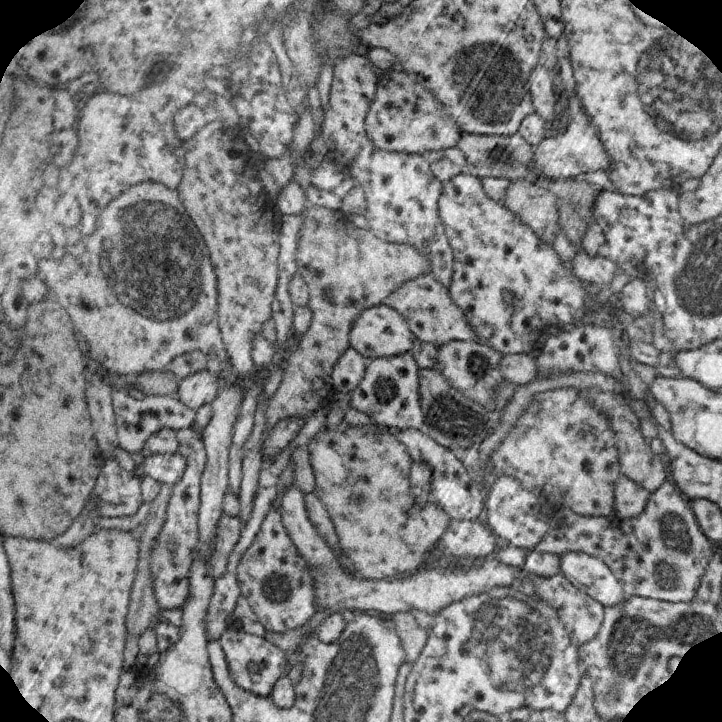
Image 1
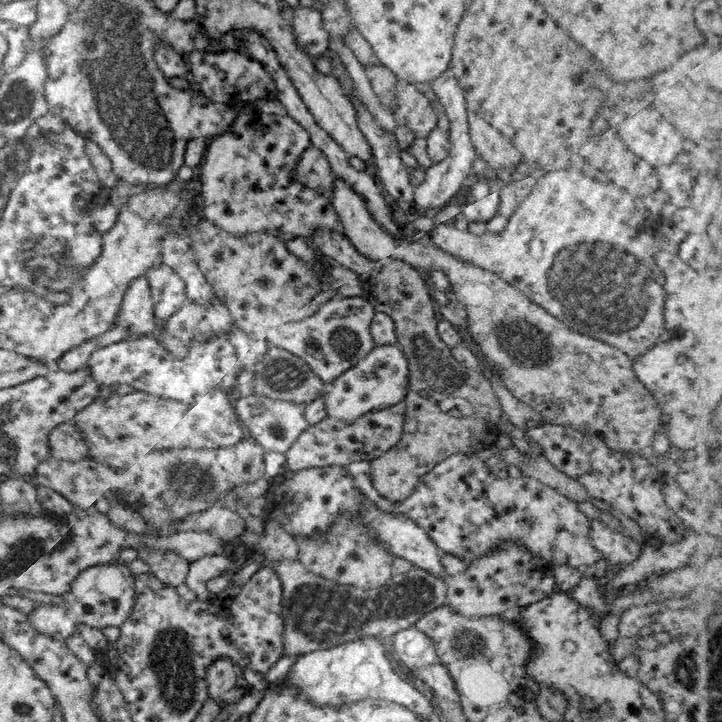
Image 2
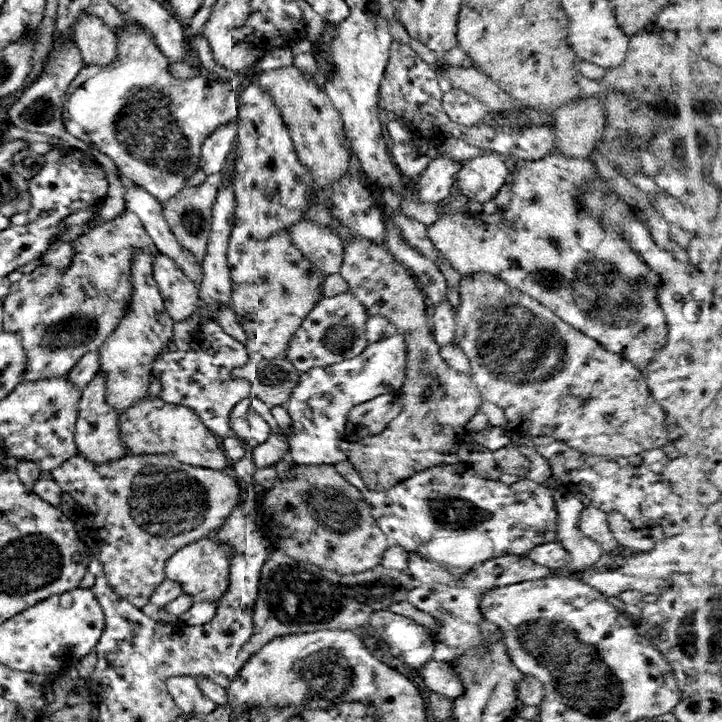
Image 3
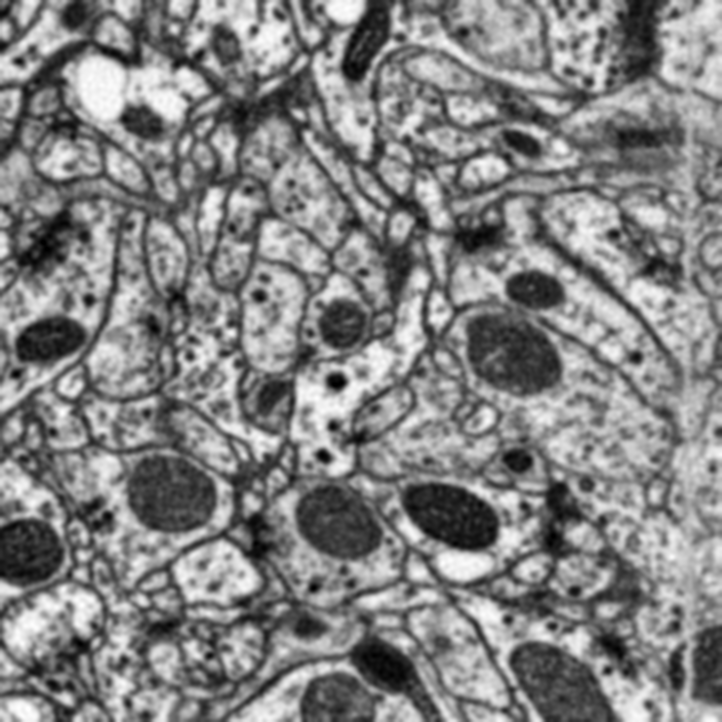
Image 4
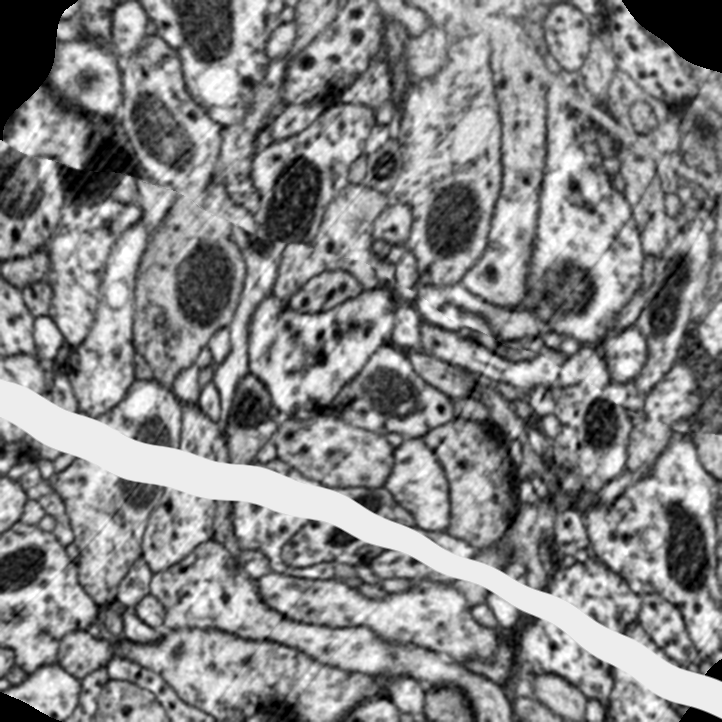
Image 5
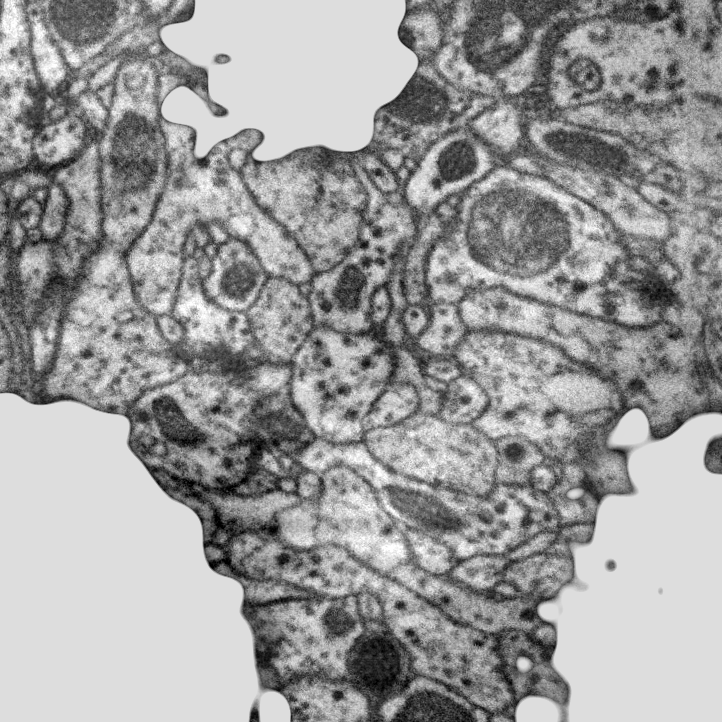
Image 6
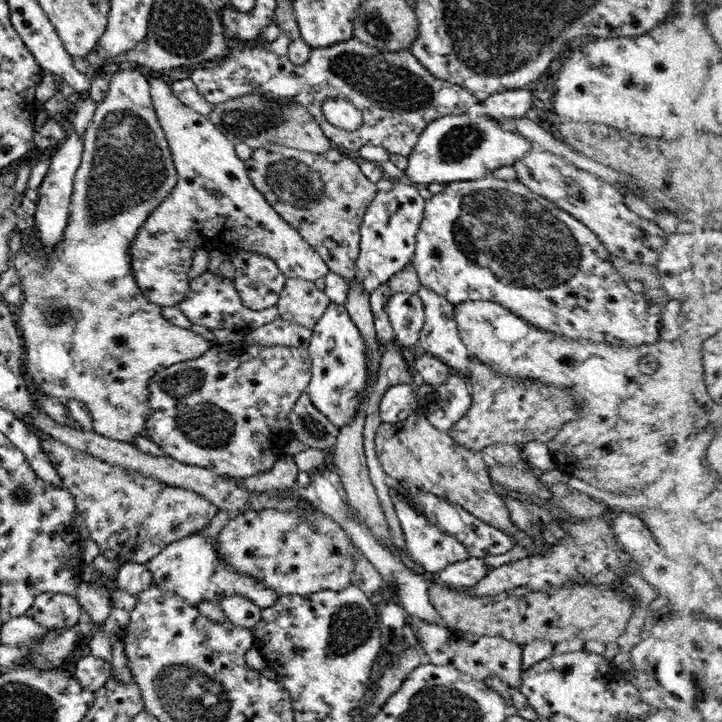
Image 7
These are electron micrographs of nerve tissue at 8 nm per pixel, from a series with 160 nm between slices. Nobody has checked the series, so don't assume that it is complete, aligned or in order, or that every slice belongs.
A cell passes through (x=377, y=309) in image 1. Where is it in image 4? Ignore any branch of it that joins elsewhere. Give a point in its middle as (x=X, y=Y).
(x=325, y=395)

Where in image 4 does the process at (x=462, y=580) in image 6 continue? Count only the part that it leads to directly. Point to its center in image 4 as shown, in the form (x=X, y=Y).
(x=534, y=569)

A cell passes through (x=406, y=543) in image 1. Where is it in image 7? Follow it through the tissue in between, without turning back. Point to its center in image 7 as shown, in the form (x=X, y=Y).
(x=301, y=302)

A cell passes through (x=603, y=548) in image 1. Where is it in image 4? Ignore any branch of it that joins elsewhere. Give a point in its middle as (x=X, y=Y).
(x=64, y=431)

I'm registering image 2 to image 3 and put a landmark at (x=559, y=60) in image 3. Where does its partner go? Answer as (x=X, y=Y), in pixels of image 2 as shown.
(x=552, y=99)

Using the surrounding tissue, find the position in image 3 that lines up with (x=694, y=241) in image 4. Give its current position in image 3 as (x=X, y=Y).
(x=709, y=233)

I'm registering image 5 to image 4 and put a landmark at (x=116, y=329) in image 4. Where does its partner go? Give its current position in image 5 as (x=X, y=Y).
(x=222, y=606)

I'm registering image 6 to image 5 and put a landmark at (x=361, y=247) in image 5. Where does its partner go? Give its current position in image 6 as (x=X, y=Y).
(x=437, y=423)

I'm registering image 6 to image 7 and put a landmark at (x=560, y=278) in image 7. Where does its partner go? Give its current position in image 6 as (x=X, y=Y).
(x=561, y=263)

